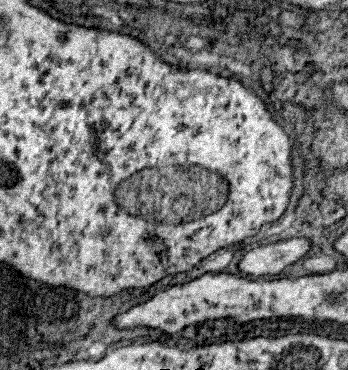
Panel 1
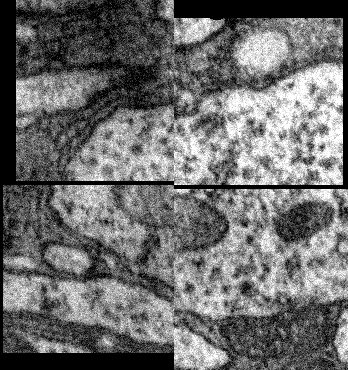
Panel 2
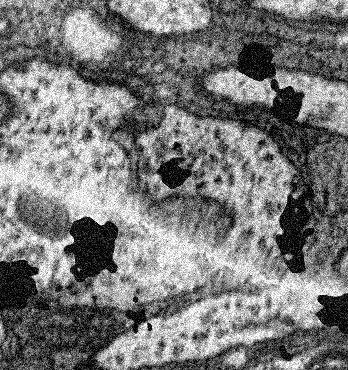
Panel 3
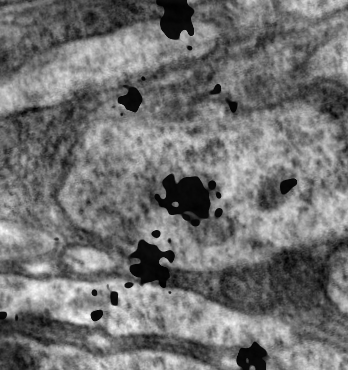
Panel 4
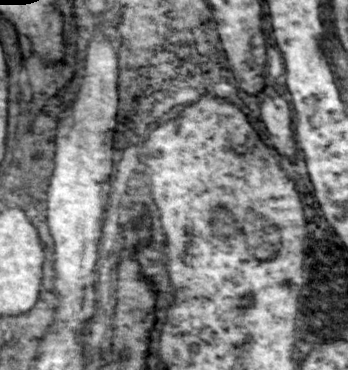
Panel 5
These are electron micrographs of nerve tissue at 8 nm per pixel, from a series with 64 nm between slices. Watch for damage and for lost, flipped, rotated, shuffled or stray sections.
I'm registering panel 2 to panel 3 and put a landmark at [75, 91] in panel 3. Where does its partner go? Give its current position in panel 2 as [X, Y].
[277, 106]

